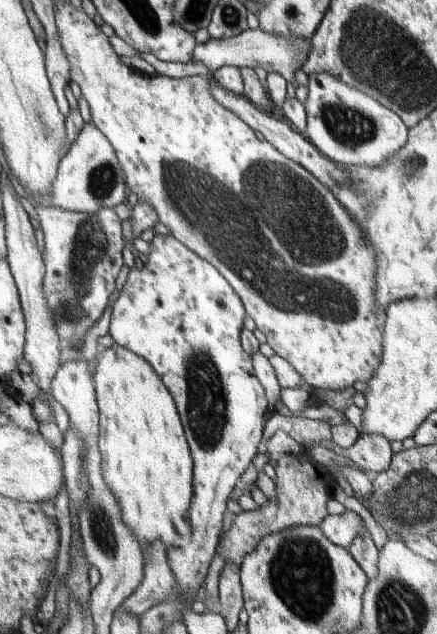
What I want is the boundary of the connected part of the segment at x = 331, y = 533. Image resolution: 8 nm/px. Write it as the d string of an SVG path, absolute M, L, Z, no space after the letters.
M351 510L338 516L328 515L319 526L325 537L335 545L348 548L364 527L361 517Z

